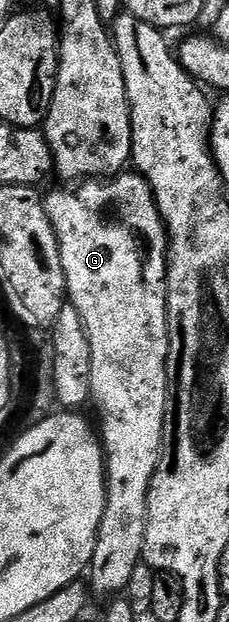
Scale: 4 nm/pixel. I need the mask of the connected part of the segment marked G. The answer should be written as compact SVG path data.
M123 172L123 173L121 173L121 174L119 174L119 175L117 175L117 176L111 176L111 177L109 177L109 178L107 178L107 179L105 179L105 180L86 180L86 181L83 181L83 182L82 182L82 183L81 183L81 184L78 184L78 185L75 185L75 186L74 186L74 187L73 187L73 188L70 188L70 189L66 189L66 190L54 190L54 191L52 191L52 192L51 192L51 194L50 194L50 195L49 195L49 194L48 194L48 193L47 193L47 194L46 194L46 195L45 195L45 198L44 198L44 201L45 201L45 203L46 203L46 211L47 211L47 212L48 212L48 216L49 216L49 217L50 217L50 219L51 219L51 220L52 220L52 224L53 224L53 225L54 225L54 230L55 230L55 231L56 231L56 232L57 232L57 233L58 233L58 243L59 243L59 244L60 244L60 260L61 260L61 261L62 261L62 263L63 263L63 264L64 264L64 272L65 272L65 273L66 273L66 288L67 288L67 291L68 291L68 302L69 302L69 305L71 305L71 306L75 306L75 307L76 307L76 308L77 308L77 310L78 310L78 311L79 311L79 312L80 312L80 316L81 316L81 317L82 317L82 319L83 319L83 320L84 320L84 326L85 326L85 328L86 328L86 331L87 331L87 332L88 332L88 342L89 342L89 343L90 343L90 344L92 344L92 372L91 372L91 373L90 373L90 379L91 379L91 380L92 380L92 402L93 402L93 405L95 405L95 404L96 404L96 405L98 405L98 418L99 418L99 420L100 420L100 421L102 421L102 426L101 426L101 425L100 425L100 441L101 441L101 444L102 444L102 449L103 449L103 450L105 450L105 451L106 451L106 508L105 508L105 510L104 510L104 516L103 516L103 517L102 517L102 520L101 520L101 522L100 522L100 528L99 528L99 529L98 529L98 539L97 539L97 540L96 540L96 548L95 548L95 549L94 549L94 555L93 555L93 556L92 556L92 560L91 560L91 561L90 561L90 565L89 565L89 567L88 567L88 579L89 579L89 578L90 578L90 582L91 582L91 583L90 583L90 582L89 582L89 585L90 585L90 586L91 586L91 587L92 587L92 590L93 590L93 586L92 586L92 585L94 585L94 590L95 590L95 592L96 592L96 593L98 593L98 594L99 594L99 596L100 596L100 597L102 597L102 598L106 598L106 599L105 599L105 600L110 600L110 599L113 599L113 598L114 598L114 597L115 597L115 596L118 596L118 595L121 595L121 594L122 594L122 593L123 593L123 591L125 591L125 588L126 588L126 585L128 585L128 583L130 583L130 581L131 581L131 580L132 580L132 572L136 572L136 568L137 568L137 567L138 567L138 566L141 566L141 565L143 565L143 560L142 560L142 553L143 553L143 552L144 552L144 536L145 536L145 535L146 535L146 525L147 525L147 524L148 524L148 496L149 496L149 495L150 495L150 485L151 485L151 484L152 484L152 480L153 480L153 479L154 479L154 473L155 473L155 472L156 472L156 471L157 471L157 470L158 470L158 464L159 464L159 462L161 462L161 460L162 460L162 455L163 455L163 453L164 453L164 443L165 443L165 442L166 442L166 441L167 441L167 438L168 438L168 395L169 395L169 394L170 394L170 393L171 393L171 390L172 390L172 382L171 382L171 379L170 379L170 378L169 378L169 377L168 377L168 363L169 363L169 361L170 361L170 325L169 325L169 324L168 324L168 316L167 316L167 315L166 315L166 263L167 263L167 261L168 261L168 235L167 235L167 232L166 232L166 224L165 224L165 222L163 222L163 220L162 220L162 213L160 213L160 212L159 212L159 210L158 210L158 205L157 205L157 204L156 204L156 200L155 200L155 199L154 199L154 193L153 193L153 192L152 192L152 188L151 188L151 187L150 187L150 186L149 186L149 185L148 185L148 184L147 184L147 183L146 183L146 180L145 180L145 178L143 178L143 177L142 177L142 175L141 175L141 174L139 174L139 173L137 173L137 172Z

